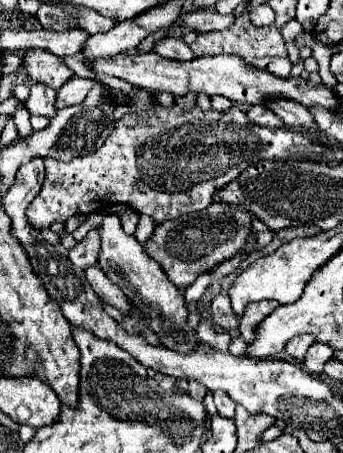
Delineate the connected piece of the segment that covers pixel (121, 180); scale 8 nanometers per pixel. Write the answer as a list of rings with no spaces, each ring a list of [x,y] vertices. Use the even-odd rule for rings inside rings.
[[[155,105],[149,111],[129,113],[123,119],[119,119],[115,131],[111,133],[111,137],[107,137],[105,145],[91,155],[77,157],[69,163],[45,159],[47,179],[39,195],[31,201],[27,217],[35,229],[43,229],[51,227],[53,223],[65,223],[73,215],[89,215],[95,211],[105,211],[115,203],[123,203],[135,209],[137,213],[153,217],[155,225],[161,225],[167,219],[177,219],[185,213],[207,209],[213,203],[217,189],[237,179],[249,165],[255,165],[257,161],[303,159],[317,153],[323,153],[323,149],[301,139],[299,133],[253,125],[239,107],[231,107],[227,111],[203,111],[199,107],[193,107],[191,111],[185,111],[177,105]]]

